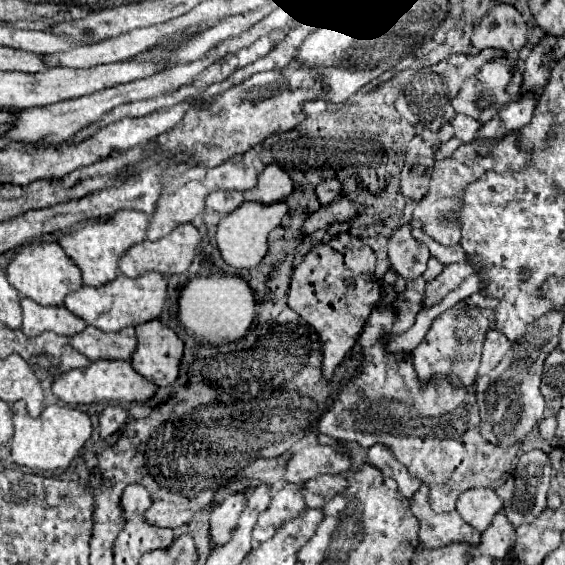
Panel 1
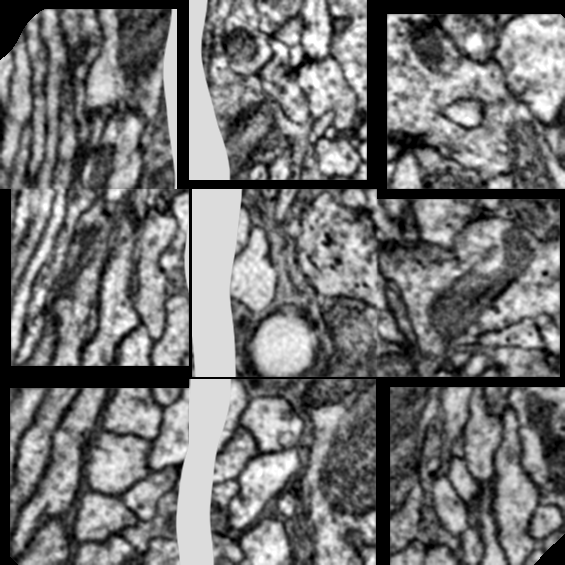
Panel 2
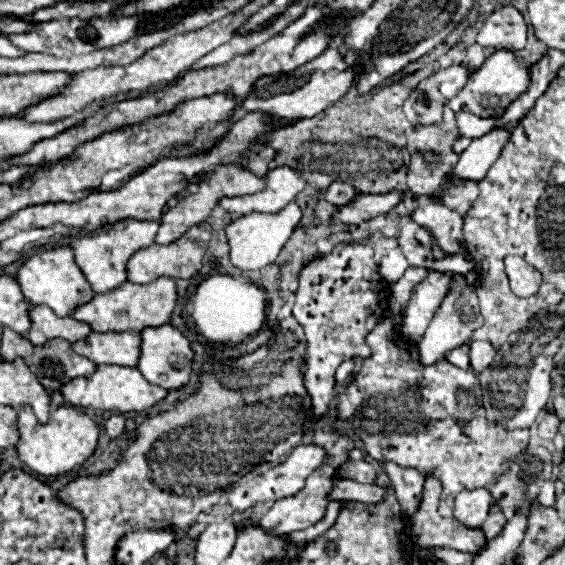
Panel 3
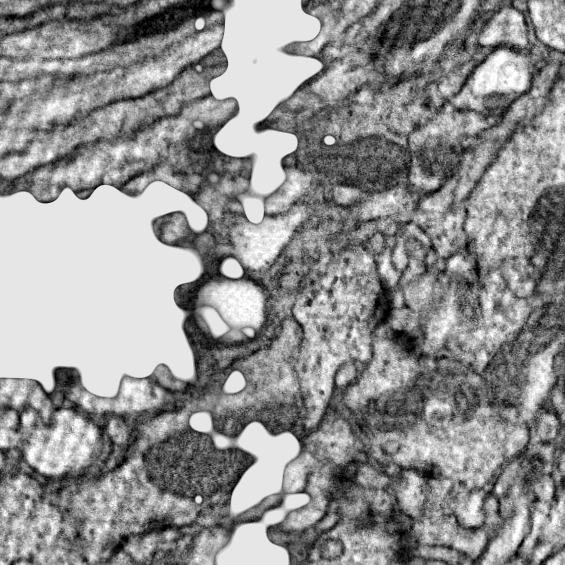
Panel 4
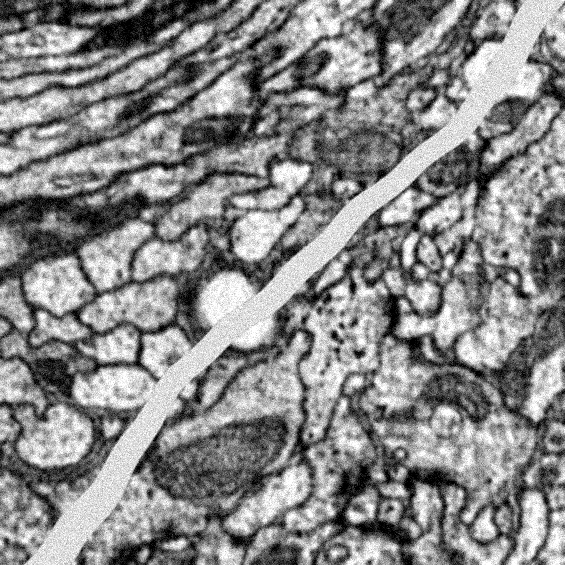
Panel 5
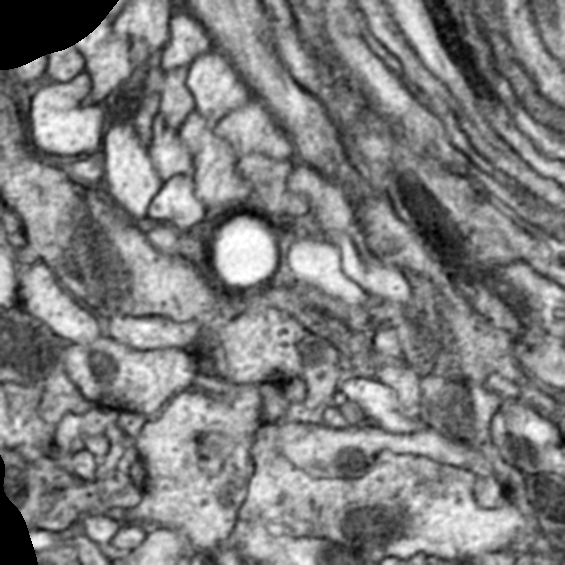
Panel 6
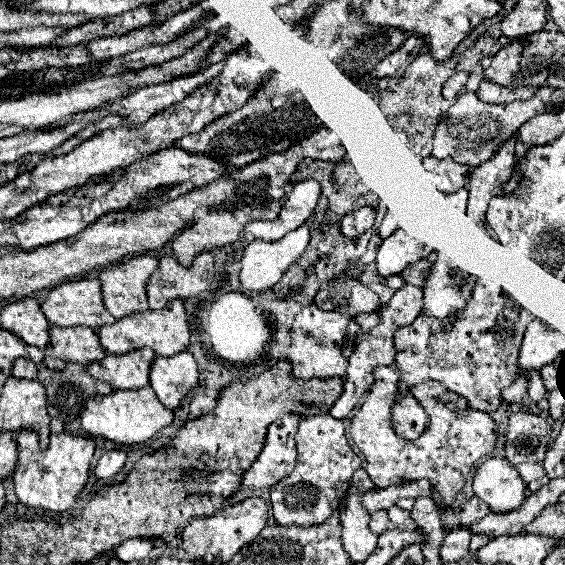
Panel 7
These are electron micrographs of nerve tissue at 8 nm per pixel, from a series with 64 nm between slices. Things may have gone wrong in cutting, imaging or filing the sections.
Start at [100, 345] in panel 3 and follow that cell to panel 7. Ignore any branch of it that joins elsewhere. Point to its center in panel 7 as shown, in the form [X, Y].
[134, 370]

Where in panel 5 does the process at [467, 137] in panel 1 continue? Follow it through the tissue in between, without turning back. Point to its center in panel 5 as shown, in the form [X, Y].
[490, 129]

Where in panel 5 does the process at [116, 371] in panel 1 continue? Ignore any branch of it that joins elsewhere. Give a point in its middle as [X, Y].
[125, 388]

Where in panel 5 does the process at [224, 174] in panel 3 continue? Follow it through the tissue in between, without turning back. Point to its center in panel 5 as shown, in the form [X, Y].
[207, 201]

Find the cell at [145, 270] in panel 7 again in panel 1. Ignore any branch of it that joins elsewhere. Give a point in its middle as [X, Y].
[97, 247]

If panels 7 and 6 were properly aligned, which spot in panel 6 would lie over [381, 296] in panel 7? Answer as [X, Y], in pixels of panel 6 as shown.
[324, 394]

